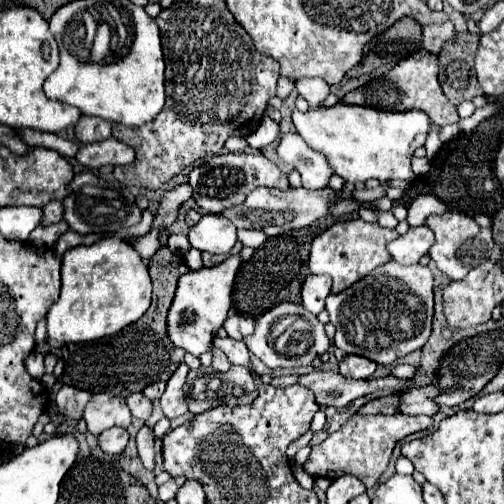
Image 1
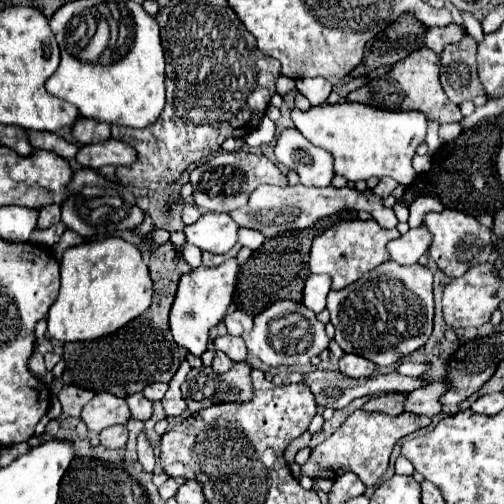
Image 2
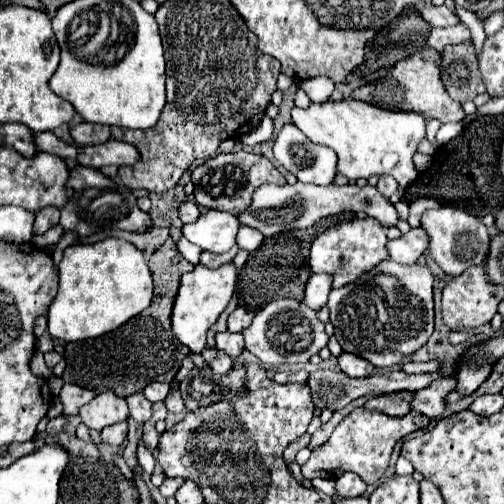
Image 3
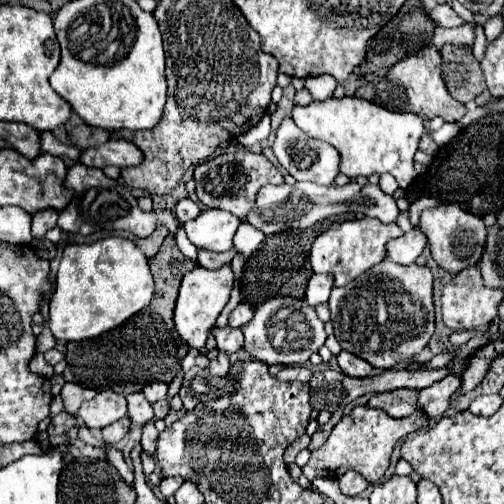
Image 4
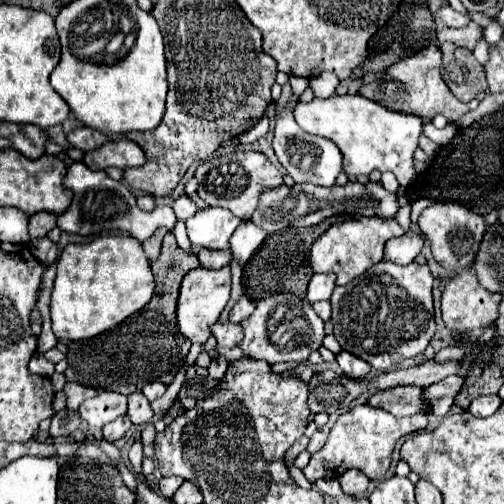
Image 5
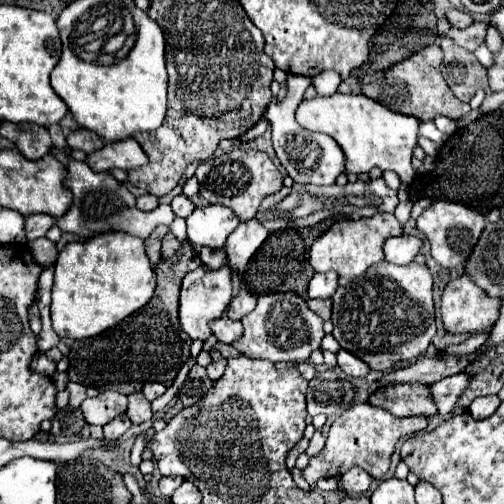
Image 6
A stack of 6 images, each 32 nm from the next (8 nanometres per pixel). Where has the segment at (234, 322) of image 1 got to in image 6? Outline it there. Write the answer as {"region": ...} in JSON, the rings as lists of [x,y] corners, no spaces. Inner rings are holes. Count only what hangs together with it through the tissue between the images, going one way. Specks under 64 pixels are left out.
{"region":[[[242,284],[242,290],[238,294],[238,298],[232,300],[230,310],[228,310],[228,318],[230,320],[242,320],[248,312],[252,312],[256,306],[256,298],[248,292],[248,288]]]}

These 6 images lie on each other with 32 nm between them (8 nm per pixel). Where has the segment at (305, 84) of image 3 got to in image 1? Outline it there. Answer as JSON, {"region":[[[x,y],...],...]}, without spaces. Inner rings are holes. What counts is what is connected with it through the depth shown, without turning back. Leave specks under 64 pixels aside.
{"region":[[[300,78],[296,80],[296,90],[310,104],[310,108],[318,108],[330,94],[330,86],[322,78]]]}

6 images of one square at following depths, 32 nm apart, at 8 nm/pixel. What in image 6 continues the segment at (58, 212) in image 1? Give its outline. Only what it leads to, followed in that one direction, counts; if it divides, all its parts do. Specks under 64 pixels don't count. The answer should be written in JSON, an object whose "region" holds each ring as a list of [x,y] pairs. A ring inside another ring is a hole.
{"region":[[[32,214],[26,218],[26,236],[28,240],[36,240],[40,236],[46,236],[46,232],[56,224],[56,218],[48,214]]]}

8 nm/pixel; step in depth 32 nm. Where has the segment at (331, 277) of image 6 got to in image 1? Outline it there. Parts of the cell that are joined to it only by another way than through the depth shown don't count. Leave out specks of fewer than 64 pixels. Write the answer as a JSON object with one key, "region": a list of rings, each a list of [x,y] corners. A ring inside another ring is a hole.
{"region":[[[306,276],[302,284],[302,306],[314,316],[324,310],[324,300],[330,294],[332,280],[328,276]]]}

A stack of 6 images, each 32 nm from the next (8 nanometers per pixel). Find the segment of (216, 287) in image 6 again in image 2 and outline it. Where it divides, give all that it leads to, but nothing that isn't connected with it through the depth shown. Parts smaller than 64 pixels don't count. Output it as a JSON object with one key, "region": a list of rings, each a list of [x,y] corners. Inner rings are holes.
{"region":[[[230,258],[216,268],[200,266],[180,278],[178,292],[170,310],[170,332],[178,346],[186,348],[194,356],[200,356],[208,350],[210,330],[224,320],[228,306],[232,304],[236,274],[238,274],[238,262],[236,258]]]}

